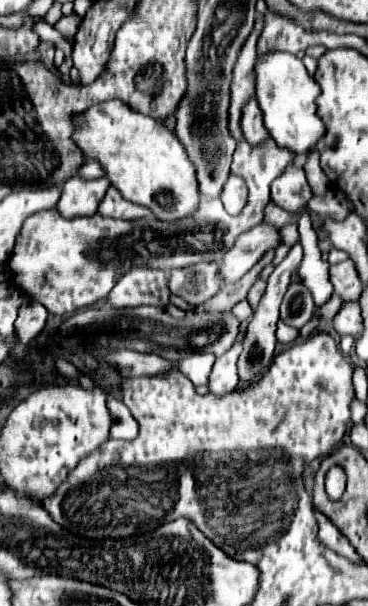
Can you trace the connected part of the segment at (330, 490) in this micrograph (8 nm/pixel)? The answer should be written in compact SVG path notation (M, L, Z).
M334 466L329 470L325 478L325 490L333 500L338 500L345 491L346 475L339 466Z

